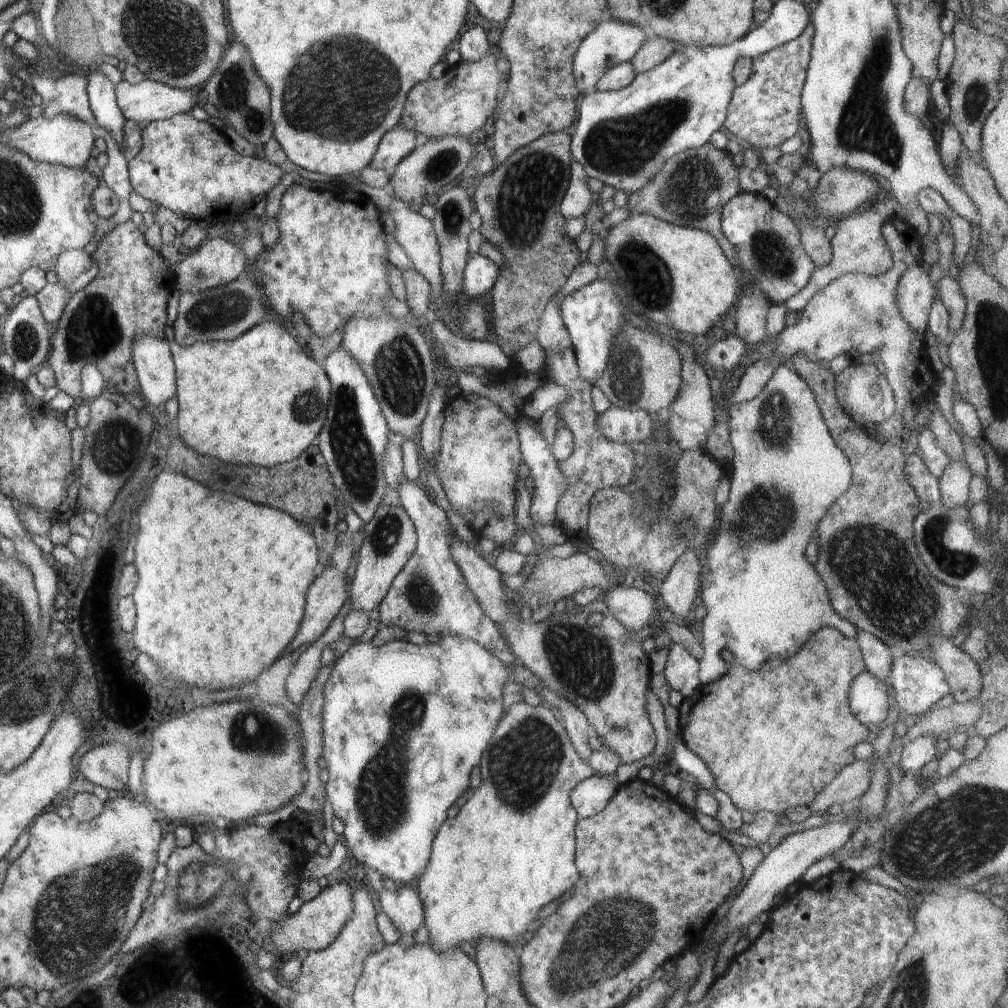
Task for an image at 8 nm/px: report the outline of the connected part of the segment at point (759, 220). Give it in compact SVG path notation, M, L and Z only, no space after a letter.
M743 191L736 194L722 210L721 230L728 243L732 244L739 270L744 275L751 276L753 288L761 293L770 304L784 303L800 290L803 290L810 281L812 272L816 267L802 247L799 229L790 216L780 213L775 204L767 200L762 194Z

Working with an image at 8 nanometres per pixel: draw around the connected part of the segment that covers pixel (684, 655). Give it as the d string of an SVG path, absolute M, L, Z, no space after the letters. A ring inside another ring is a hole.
M674 643L662 674L671 689L689 698L701 684L698 679L698 668L698 660L692 657L683 645Z

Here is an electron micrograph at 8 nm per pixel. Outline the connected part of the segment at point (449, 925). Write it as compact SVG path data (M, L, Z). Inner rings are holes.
M519 701L508 708L500 723L496 726L490 742L488 752L484 752L480 760L482 770L482 784L470 796L470 800L460 808L458 816L448 820L436 834L434 844L431 845L431 854L425 870L418 878L418 897L423 905L425 926L430 932L430 942L436 951L444 951L451 947L460 948L460 942L466 941L475 944L480 939L500 939L511 944L528 931L529 925L536 919L536 913L542 906L562 898L564 892L576 882L579 873L574 864L575 860L575 827L577 813L571 804L572 790L586 778L594 775L593 769L582 761L574 751L570 738L560 720L556 719L553 712L546 705L530 706L525 701Z

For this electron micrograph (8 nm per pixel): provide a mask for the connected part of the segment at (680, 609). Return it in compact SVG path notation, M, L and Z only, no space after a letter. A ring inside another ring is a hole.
M684 552L660 584L661 607L674 616L689 619L699 602L700 564L694 552Z

